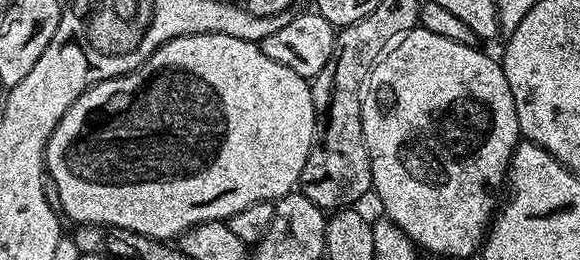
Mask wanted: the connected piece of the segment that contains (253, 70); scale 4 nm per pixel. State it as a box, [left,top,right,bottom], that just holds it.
[45,34,315,241]

